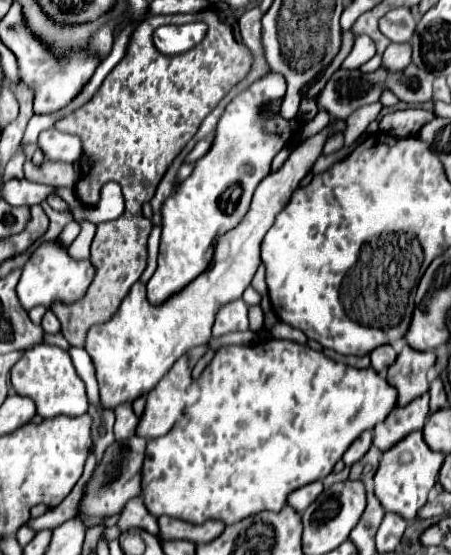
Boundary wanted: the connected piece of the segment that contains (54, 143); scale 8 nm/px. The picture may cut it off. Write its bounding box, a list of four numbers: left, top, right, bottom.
[38,130,80,162]

